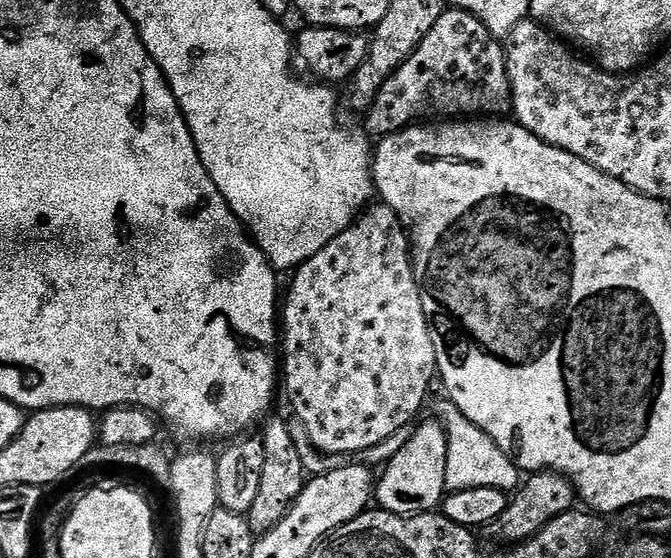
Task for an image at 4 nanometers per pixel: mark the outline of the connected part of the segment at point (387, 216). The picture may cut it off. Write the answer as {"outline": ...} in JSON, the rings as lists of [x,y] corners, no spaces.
{"outline":[[[386,206],[369,207],[357,218],[345,232],[338,234],[312,260],[301,264],[291,277],[292,285],[288,288],[288,297],[282,300],[282,388],[288,391],[288,400],[308,435],[308,440],[320,452],[329,452],[332,456],[348,456],[351,452],[364,452],[367,448],[376,448],[384,444],[395,432],[400,432],[408,423],[417,419],[420,407],[432,388],[432,379],[437,379],[436,355],[434,342],[422,310],[422,298],[416,285],[416,275],[412,269],[412,254],[407,231],[400,219]]]}

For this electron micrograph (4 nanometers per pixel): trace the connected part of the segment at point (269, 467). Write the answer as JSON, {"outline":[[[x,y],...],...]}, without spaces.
{"outline":[[[274,416],[263,425],[265,428],[264,432],[262,431],[262,439],[266,462],[262,465],[262,483],[258,485],[254,506],[250,506],[250,510],[246,513],[250,530],[257,538],[274,530],[274,526],[278,526],[278,522],[282,522],[282,518],[286,518],[286,514],[291,510],[298,494],[302,494],[306,483],[304,456],[296,449],[296,440],[292,437],[287,422],[280,416]]]}

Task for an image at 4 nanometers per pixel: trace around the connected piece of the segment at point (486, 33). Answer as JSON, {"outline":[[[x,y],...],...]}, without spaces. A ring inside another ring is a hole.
{"outline":[[[449,10],[434,22],[434,30],[422,38],[418,50],[378,90],[374,102],[363,117],[363,131],[372,138],[383,138],[411,128],[421,122],[455,122],[461,118],[504,118],[512,110],[512,87],[508,77],[508,63],[504,58],[505,45],[474,14]]]}

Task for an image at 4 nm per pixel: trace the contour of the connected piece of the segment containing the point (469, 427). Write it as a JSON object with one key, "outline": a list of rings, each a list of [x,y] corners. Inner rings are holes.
{"outline":[[[441,398],[437,402],[434,416],[446,430],[446,442],[448,443],[446,489],[448,492],[490,486],[494,490],[512,494],[519,489],[522,483],[522,473],[517,468],[516,461],[500,449],[498,442],[494,442],[494,438],[490,438],[486,430],[474,426],[474,422],[470,422],[470,418],[466,418],[466,414],[462,414],[462,410],[458,410],[458,406],[454,406],[447,398]]]}

